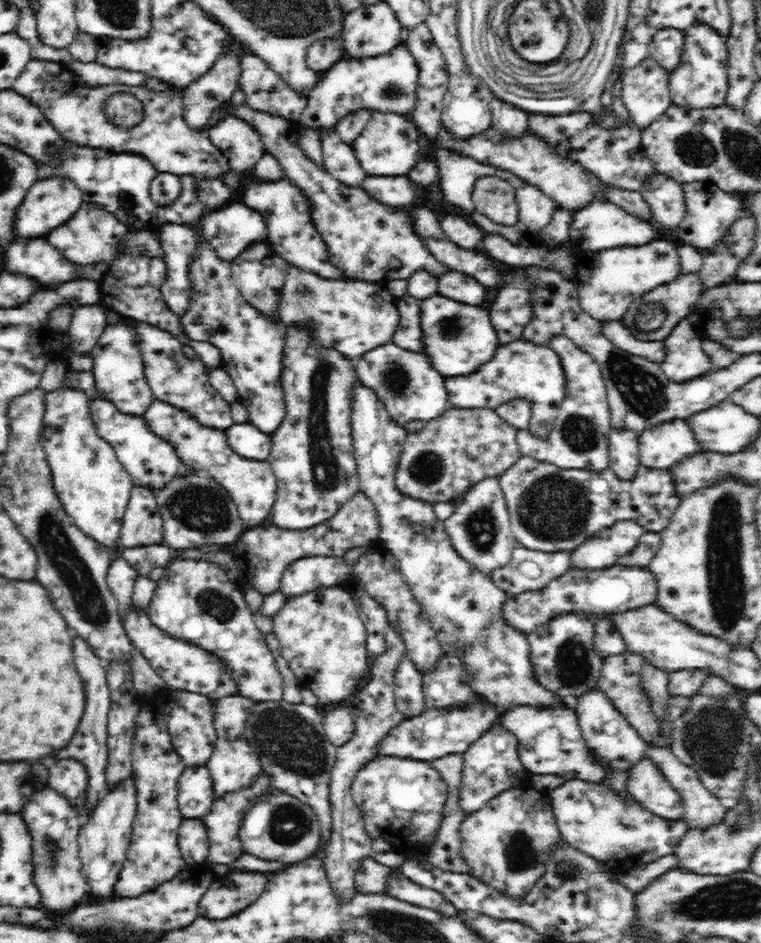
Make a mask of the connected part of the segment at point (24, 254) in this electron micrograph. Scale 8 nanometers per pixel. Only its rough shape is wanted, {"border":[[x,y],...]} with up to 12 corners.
{"border":[[40,238],[10,244],[4,264],[44,284],[82,278]]}

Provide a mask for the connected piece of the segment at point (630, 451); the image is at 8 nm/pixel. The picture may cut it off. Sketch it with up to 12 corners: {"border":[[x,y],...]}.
{"border":[[612,429],[609,468],[622,480],[641,467],[638,436]]}

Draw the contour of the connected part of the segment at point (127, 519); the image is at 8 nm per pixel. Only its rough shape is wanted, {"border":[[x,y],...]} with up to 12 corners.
{"border":[[136,486],[125,510],[117,555],[162,543],[155,490]]}

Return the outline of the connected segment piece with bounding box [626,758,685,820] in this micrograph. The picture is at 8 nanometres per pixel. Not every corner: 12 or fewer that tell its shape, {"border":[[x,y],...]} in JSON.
{"border":[[656,763],[631,767],[626,789],[657,817],[683,818],[680,793]]}

